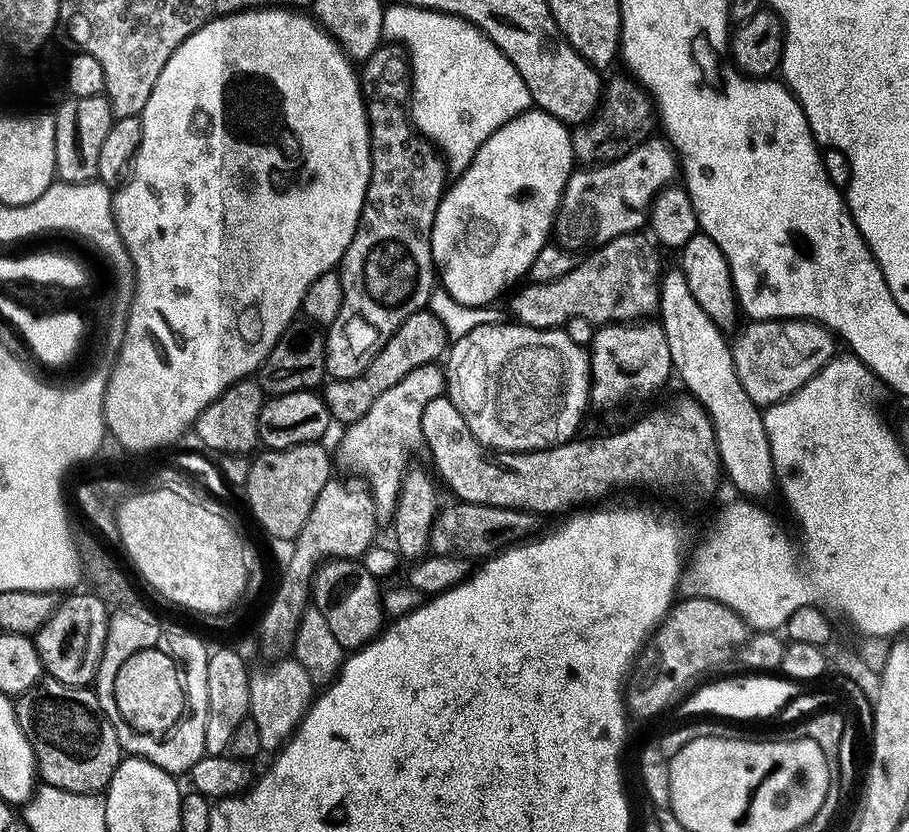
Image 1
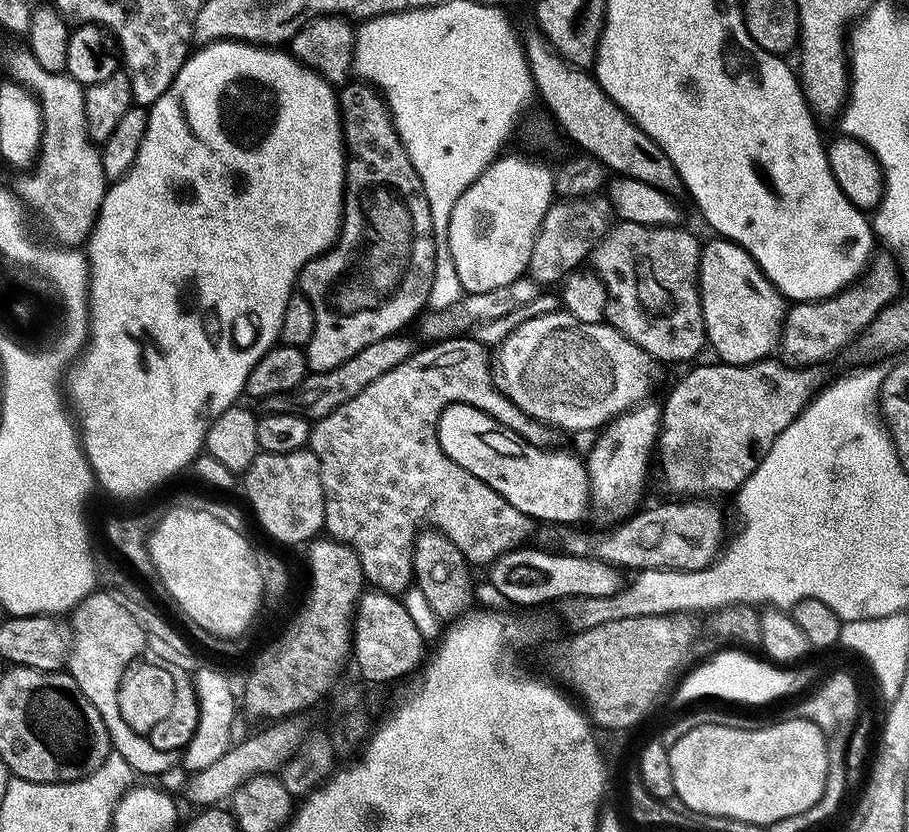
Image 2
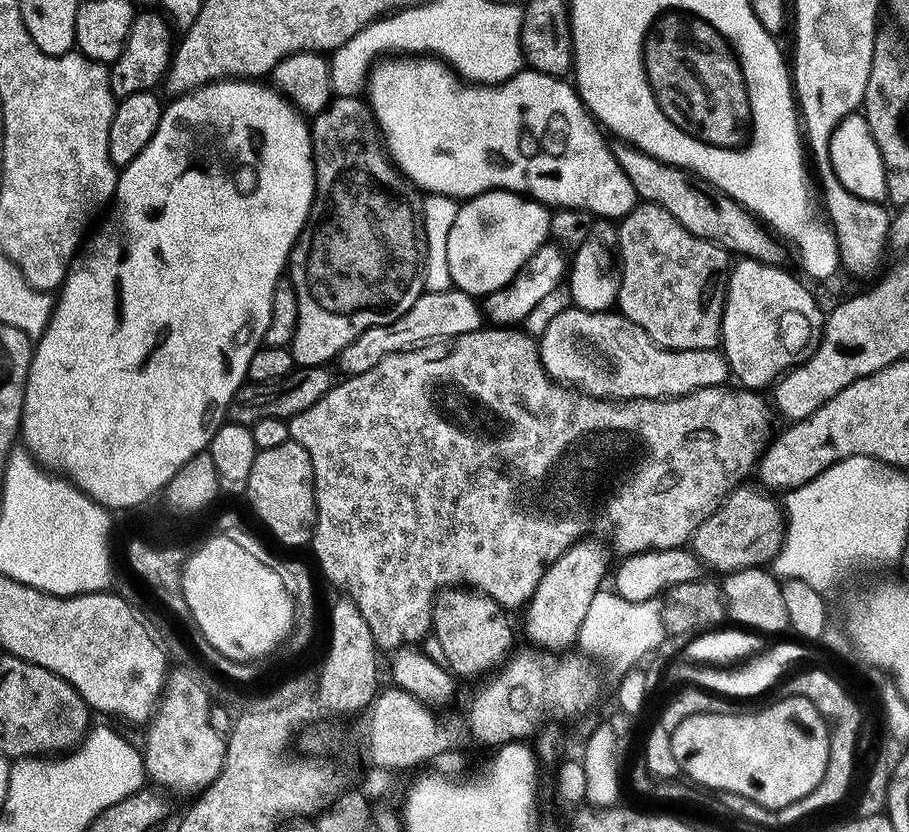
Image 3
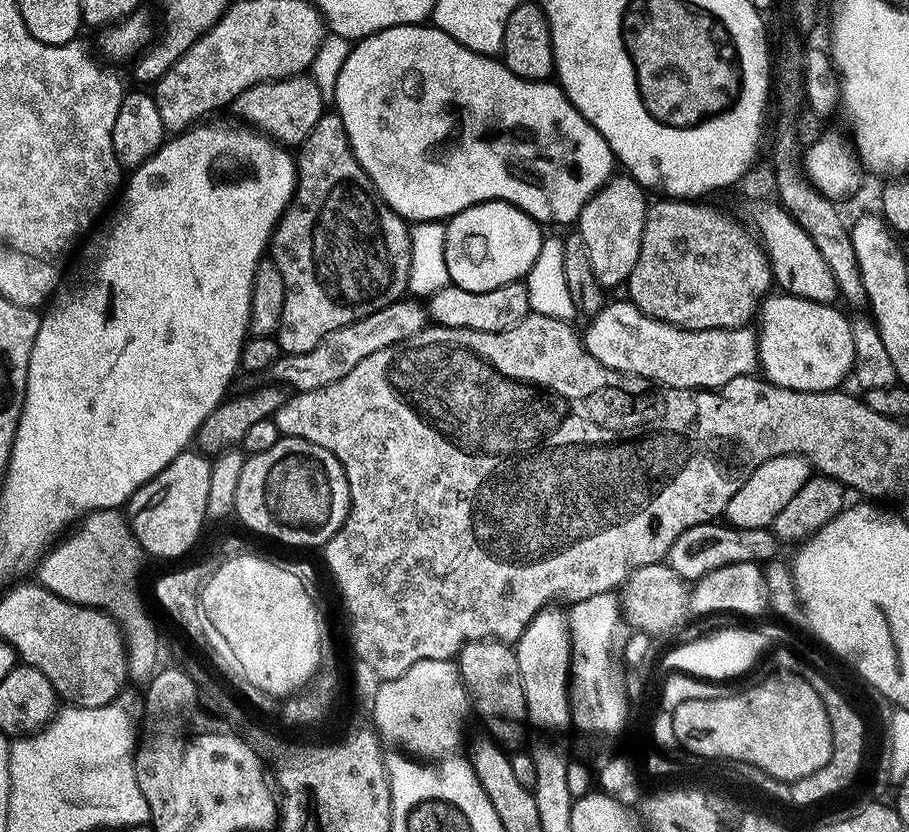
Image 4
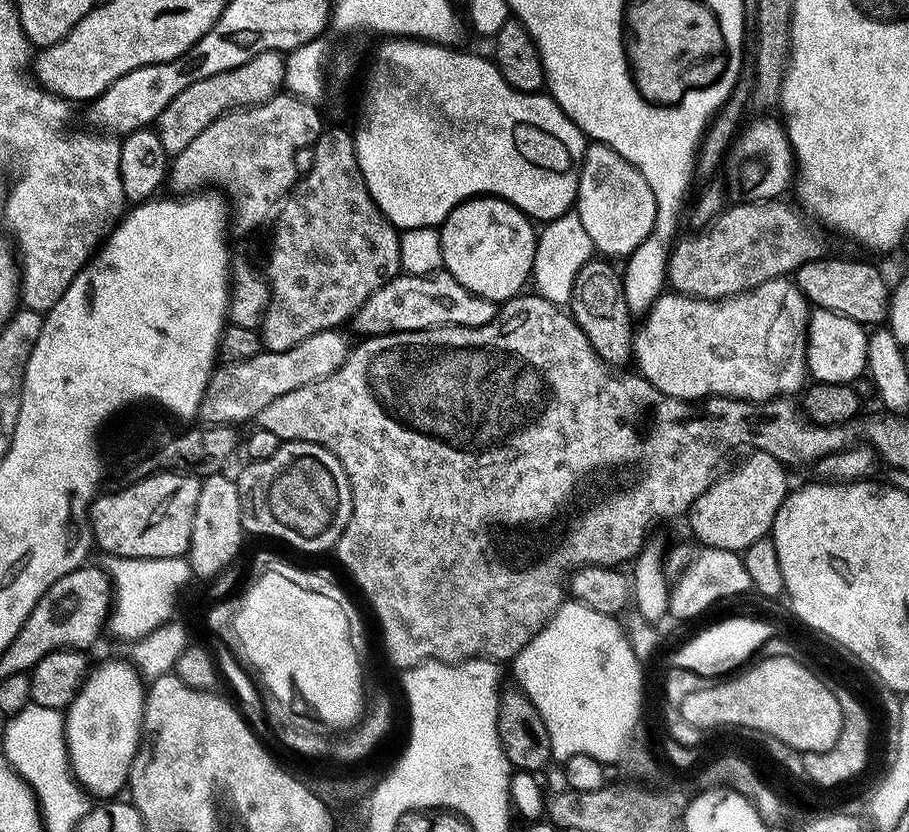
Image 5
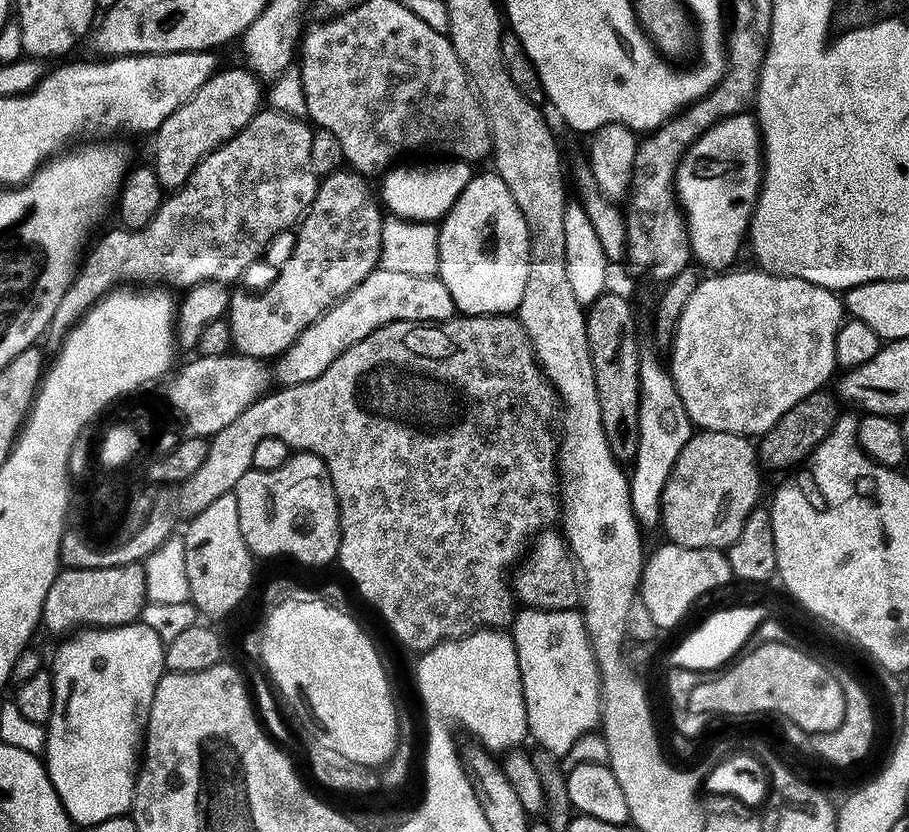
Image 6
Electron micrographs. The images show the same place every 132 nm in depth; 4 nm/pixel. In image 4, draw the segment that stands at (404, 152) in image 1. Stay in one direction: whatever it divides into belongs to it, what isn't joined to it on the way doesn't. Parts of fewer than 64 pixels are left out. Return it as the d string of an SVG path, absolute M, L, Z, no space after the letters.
M325 111L324 116L318 118L314 130L310 130L310 134L298 145L294 159L296 162L296 189L292 195L292 201L288 203L288 209L280 215L280 221L276 223L276 229L272 232L270 241L270 258L274 262L274 266L278 266L278 270L282 273L282 282L286 282L286 302L282 306L282 322L278 326L275 338L280 343L281 353L290 356L306 354L308 350L314 350L314 346L318 346L318 342L322 342L322 338L326 338L326 334L330 334L342 326L350 326L350 322L358 322L386 306L395 304L408 292L407 278L410 274L411 258L409 221L395 212L378 194L378 190L372 184L372 179L368 177L366 170L362 170L362 166L350 146L346 126L335 111Z

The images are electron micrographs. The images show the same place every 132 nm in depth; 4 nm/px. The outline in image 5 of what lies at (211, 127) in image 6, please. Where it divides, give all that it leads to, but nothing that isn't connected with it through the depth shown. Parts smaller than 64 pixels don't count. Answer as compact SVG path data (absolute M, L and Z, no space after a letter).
M263 52L242 66L234 66L234 70L226 70L222 74L214 74L214 78L202 78L202 82L194 82L194 86L186 86L155 122L156 133L162 140L162 146L175 154L186 150L210 122L225 116L227 112L235 112L237 108L252 108L256 104L266 102L270 98L281 95L284 88L284 56L278 52Z

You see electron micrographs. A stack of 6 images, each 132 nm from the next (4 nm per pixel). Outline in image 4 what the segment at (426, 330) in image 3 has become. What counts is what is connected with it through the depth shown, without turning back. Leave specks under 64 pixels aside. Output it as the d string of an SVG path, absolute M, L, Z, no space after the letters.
M401 298L395 304L386 306L358 322L350 322L350 326L342 326L314 350L308 350L306 354L294 354L293 356L284 354L270 373L271 379L276 380L277 385L288 390L305 392L306 390L318 390L318 386L330 386L330 382L338 382L338 378L346 378L362 358L367 358L369 354L375 354L378 350L386 350L386 346L394 346L414 334L418 334L429 323L430 317L425 305L416 298Z

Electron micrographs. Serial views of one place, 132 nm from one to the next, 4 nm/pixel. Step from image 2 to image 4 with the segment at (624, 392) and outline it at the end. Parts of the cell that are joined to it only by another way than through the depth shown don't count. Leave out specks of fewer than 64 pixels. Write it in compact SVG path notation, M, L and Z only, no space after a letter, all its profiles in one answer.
M621 298L605 303L601 312L596 313L587 321L588 329L583 329L582 339L584 349L602 366L610 366L610 370L619 370L634 376L641 376L643 380L651 380L661 386L670 388L721 388L730 378L747 376L755 373L758 368L756 355L757 333L751 332L751 327L715 328L714 330L686 330L661 320L647 316L638 310L635 304Z

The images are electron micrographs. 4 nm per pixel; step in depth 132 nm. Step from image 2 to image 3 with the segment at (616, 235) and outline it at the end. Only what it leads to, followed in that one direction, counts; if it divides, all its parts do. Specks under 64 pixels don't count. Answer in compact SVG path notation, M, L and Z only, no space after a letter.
M643 202L637 203L630 214L626 214L623 220L619 221L615 229L616 245L618 249L618 275L620 278L620 289L617 292L616 304L621 316L625 316L630 322L634 322L650 337L659 348L669 348L670 350L706 350L707 348L716 348L721 343L720 327L723 322L723 308L725 300L726 281L730 271L730 253L725 248L719 248L714 242L706 238L698 238L674 218L674 214L666 214L662 206L654 206Z

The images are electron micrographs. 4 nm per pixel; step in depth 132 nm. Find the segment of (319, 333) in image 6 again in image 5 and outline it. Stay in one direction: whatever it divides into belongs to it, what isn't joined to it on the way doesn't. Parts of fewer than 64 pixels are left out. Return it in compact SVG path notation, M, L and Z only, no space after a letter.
M437 270L431 275L422 276L401 274L390 282L386 282L378 290L374 290L370 298L366 298L366 302L352 317L350 328L353 328L358 334L357 337L360 338L384 336L387 332L417 332L427 328L440 328L444 324L477 328L494 320L497 311L497 305L493 301L466 290L466 286L458 283L447 270Z

